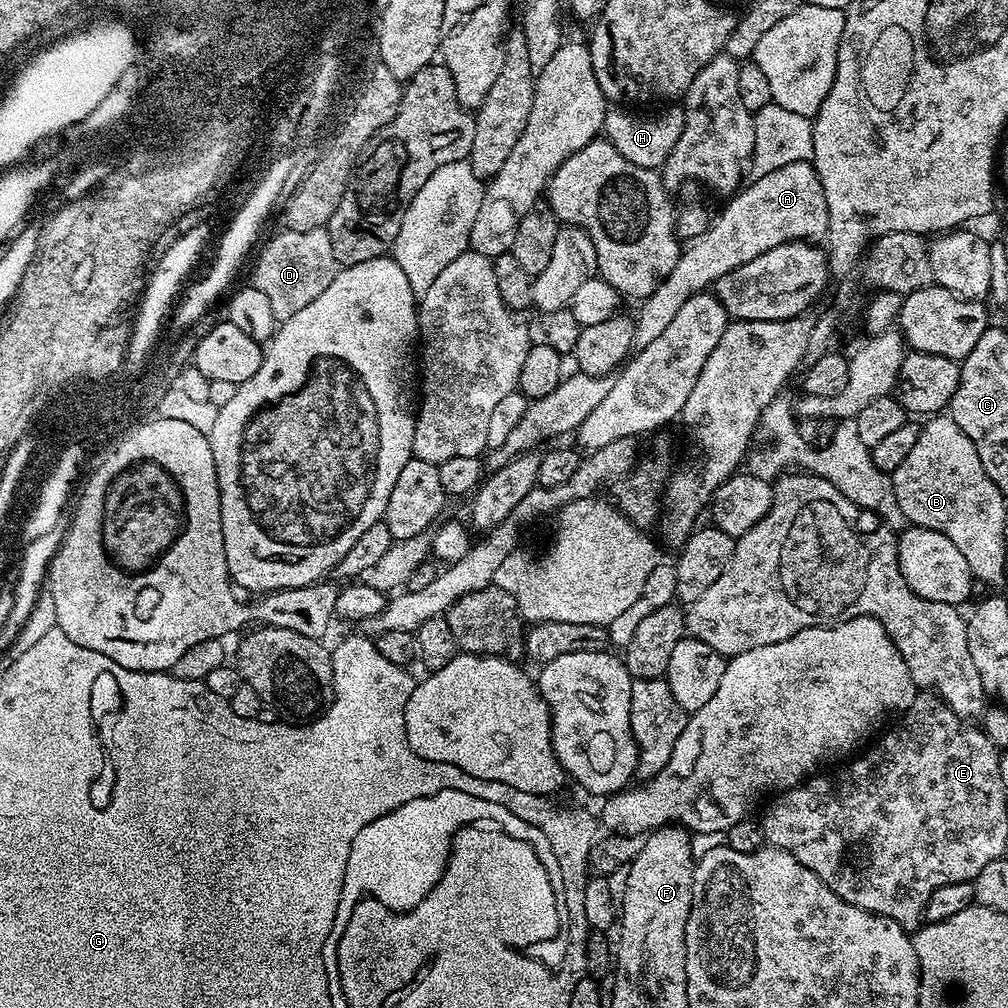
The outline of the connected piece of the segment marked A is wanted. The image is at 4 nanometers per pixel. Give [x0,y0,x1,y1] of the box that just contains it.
[633,160,829,348]

